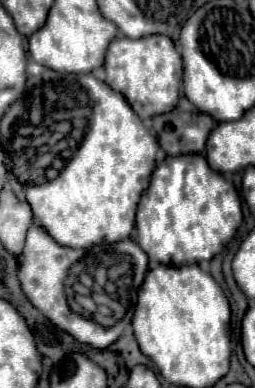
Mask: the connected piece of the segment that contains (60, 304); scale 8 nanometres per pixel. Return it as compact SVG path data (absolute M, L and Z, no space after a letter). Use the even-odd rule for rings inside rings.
M32 225L28 229L28 235L26 235L26 245L24 245L24 253L22 253L22 259L20 259L18 279L20 279L22 291L26 293L30 303L38 311L42 311L58 329L66 331L68 335L72 335L76 341L80 341L84 345L90 345L94 349L106 349L124 333L126 325L130 323L130 311L114 327L102 327L96 321L88 321L86 317L80 317L80 315L72 313L72 309L68 309L68 301L64 297L64 277L68 277L68 269L76 261L80 261L80 257L84 257L84 249L62 247L42 227Z

